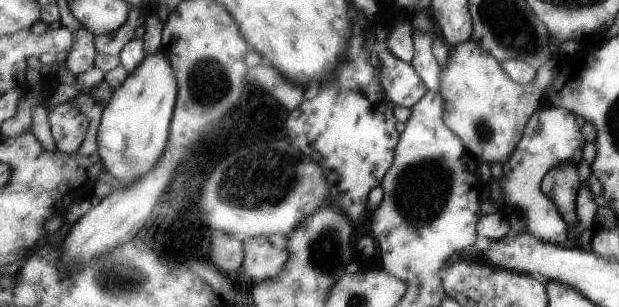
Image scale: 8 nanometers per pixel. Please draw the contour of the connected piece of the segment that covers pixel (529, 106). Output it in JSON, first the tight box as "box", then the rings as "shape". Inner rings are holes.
{"box":[440,38,564,166],"shape":[[[472,38],[449,49],[440,86],[446,102],[445,122],[463,139],[467,150],[479,163],[485,162],[490,166],[499,162],[503,165],[517,150],[531,117],[544,107],[546,90],[564,64],[551,58],[538,68],[534,81],[522,85],[511,78],[495,55]]]}

